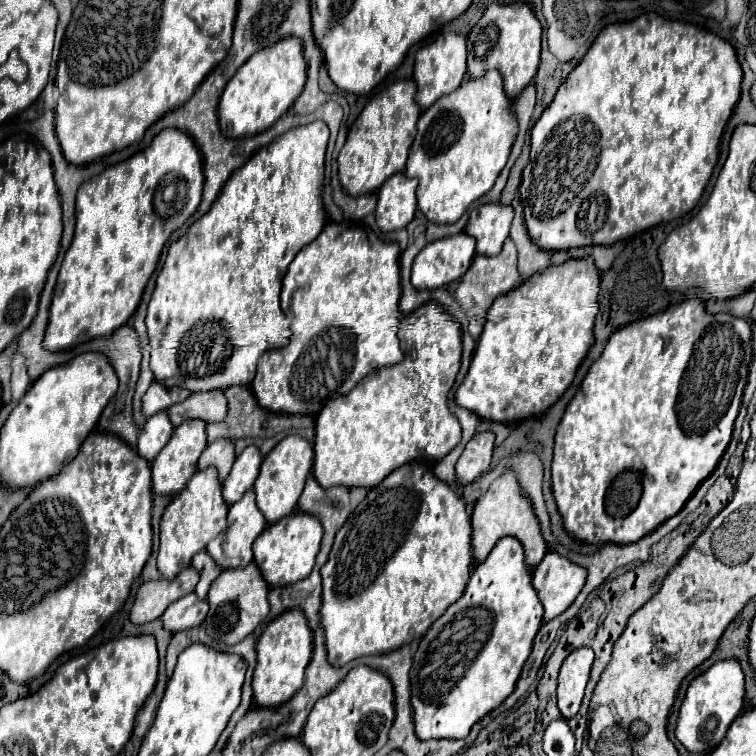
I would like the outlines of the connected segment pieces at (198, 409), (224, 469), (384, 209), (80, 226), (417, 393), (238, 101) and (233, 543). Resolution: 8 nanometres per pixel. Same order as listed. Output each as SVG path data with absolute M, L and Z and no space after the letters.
M221 390L197 392L191 394L185 402L179 402L167 410L173 426L179 426L181 420L199 418L205 422L221 422L227 416L227 398Z
M221 438L203 450L203 454L199 458L199 470L213 466L219 472L219 482L223 482L225 476L231 472L233 462L235 462L235 446L231 440Z
M403 172L391 176L377 194L377 224L383 232L405 228L417 210L417 180L407 178Z
M165 128L143 152L125 162L109 166L95 178L83 182L77 192L75 236L59 270L43 346L51 352L59 352L99 336L111 336L111 332L123 326L139 306L147 280L157 268L165 242L197 210L201 202L201 192L201 154L195 142L177 128Z
M427 302L415 312L407 314L397 332L405 358L399 364L379 368L377 372L365 376L349 394L339 396L327 404L315 420L315 460L313 474L323 488L345 486L345 488L373 488L395 468L419 460L431 458L441 460L459 444L461 426L459 420L447 408L447 394L455 382L461 362L461 326L447 314L439 304Z
M283 38L271 48L263 48L247 60L239 72L227 82L219 98L219 124L227 138L243 138L271 128L283 116L303 90L307 78L307 62L303 60L301 40Z
M249 490L229 508L225 540L213 540L207 546L209 556L223 568L243 568L253 560L253 540L265 530L267 520L255 504L255 492Z

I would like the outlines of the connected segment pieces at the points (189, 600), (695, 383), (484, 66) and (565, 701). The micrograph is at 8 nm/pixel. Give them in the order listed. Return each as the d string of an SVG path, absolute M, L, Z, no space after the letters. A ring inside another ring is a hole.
M189 594L171 602L163 612L161 622L165 630L175 634L175 632L199 626L205 620L207 612L209 612L207 600L199 600L195 594Z
M683 300L681 304L669 306L665 312L653 314L649 318L643 318L639 322L631 322L623 328L619 328L609 342L605 344L603 354L593 362L589 368L579 392L569 402L559 428L555 436L555 456L553 456L553 496L557 502L557 510L561 514L563 528L569 536L583 540L587 544L631 544L639 538L653 532L659 524L663 524L667 518L675 516L685 502L693 496L693 492L699 488L699 484L717 468L719 458L723 456L731 432L733 422L737 418L743 388L747 384L747 370L751 364L751 328L743 318L735 318L731 314L707 314L705 304L701 300ZM635 474L639 474L641 494L639 488L635 488Z
M491 4L481 20L467 36L467 72L471 78L483 78L489 70L499 70L505 82L509 100L515 100L519 92L535 78L541 56L541 22L527 4ZM497 26L497 40L495 40Z
M577 648L563 662L559 672L559 688L557 688L557 700L563 718L573 718L579 712L591 664L593 664L591 648Z

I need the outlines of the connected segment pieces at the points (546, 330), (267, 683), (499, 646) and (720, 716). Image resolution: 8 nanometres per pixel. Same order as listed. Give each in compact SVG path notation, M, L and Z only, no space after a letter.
M589 258L569 260L561 266L551 266L529 280L525 280L515 290L499 296L487 312L487 322L483 334L477 342L479 350L471 360L469 372L463 384L455 392L455 402L483 420L491 422L517 422L523 418L533 418L545 414L571 386L581 360L587 356L589 348L595 344L595 316L599 312L599 270L595 274L595 264Z
M287 610L273 622L269 622L261 638L257 640L257 666L253 674L255 704L263 708L275 708L291 700L291 696L295 696L295 692L305 682L305 668L311 660L311 652L313 652L313 634L301 610Z
M501 538L495 548L489 552L487 560L481 562L473 574L471 574L471 580L463 592L463 596L447 608L447 612L433 622L433 626L429 628L429 632L421 638L419 642L419 648L413 656L413 666L411 666L411 708L413 708L413 724L415 724L415 734L421 738L421 740L431 740L431 738L465 738L471 730L471 726L475 722L479 722L485 714L489 714L491 710L495 710L515 688L515 682L521 674L521 668L525 664L525 660L529 658L531 654L531 648L533 648L533 638L541 626L541 620L543 620L543 604L535 592L535 588L531 586L531 572L529 568L525 566L523 562L523 546L517 538Z
M719 660L707 672L699 674L687 688L683 704L677 716L675 736L689 752L709 754L719 746L719 740L727 734L731 722L743 710L745 696L745 676L737 660Z

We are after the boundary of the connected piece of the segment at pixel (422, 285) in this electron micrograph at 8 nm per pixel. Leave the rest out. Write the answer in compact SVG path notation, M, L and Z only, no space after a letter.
M465 232L427 244L415 258L411 282L419 290L437 290L459 280L475 256L475 240Z

